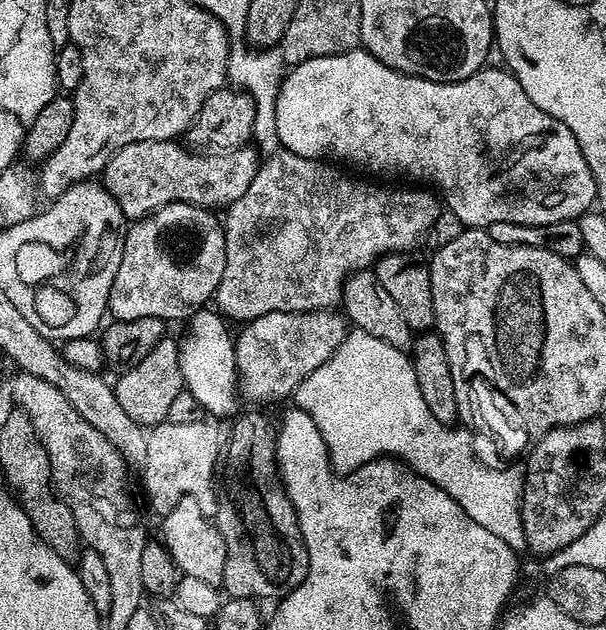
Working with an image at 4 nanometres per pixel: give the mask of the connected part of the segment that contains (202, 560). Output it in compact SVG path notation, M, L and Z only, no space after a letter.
M190 498L179 500L171 512L160 519L161 538L165 541L164 552L167 558L174 561L186 579L194 578L205 586L221 586L223 564L227 564L227 548L213 518L203 516L198 502Z

